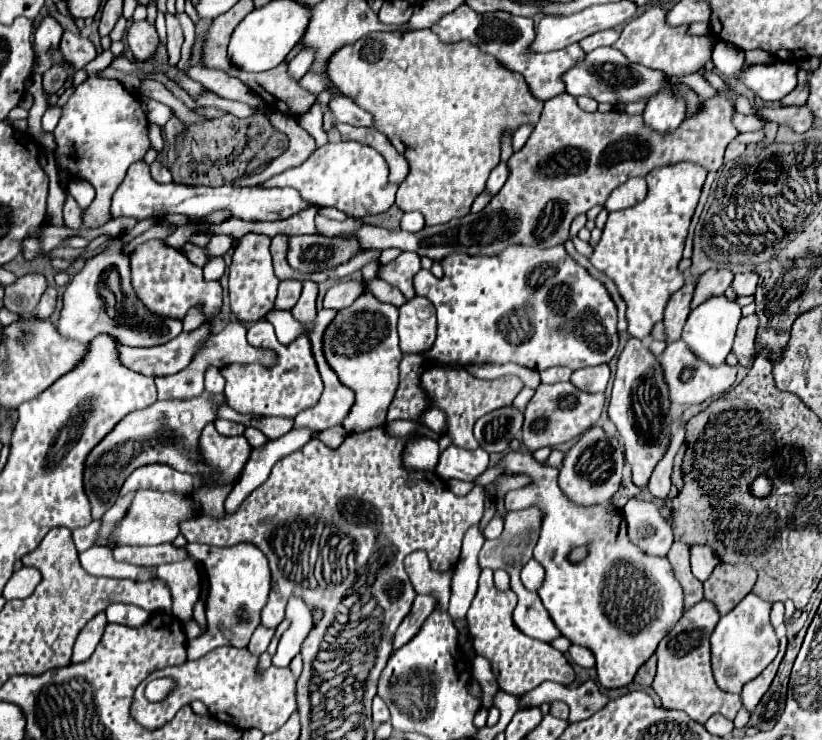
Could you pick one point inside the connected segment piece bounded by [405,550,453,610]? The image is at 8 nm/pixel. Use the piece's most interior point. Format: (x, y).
(434, 584)

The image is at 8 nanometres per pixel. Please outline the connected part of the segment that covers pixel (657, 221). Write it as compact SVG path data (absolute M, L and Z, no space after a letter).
M673 164L655 168L647 176L649 192L643 202L611 212L603 228L601 240L589 258L591 264L609 276L621 298L627 302L629 334L643 340L655 322L663 320L665 304L685 284L685 274L677 268L685 246L687 226L697 206L707 170L697 164Z

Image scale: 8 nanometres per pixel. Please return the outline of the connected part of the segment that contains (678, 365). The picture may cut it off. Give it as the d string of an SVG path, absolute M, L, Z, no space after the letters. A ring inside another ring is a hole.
M681 340L665 348L665 352L659 356L659 364L663 368L665 384L669 388L669 400L671 404L679 404L679 406L697 406L713 396L721 396L725 390L731 388L731 384L735 382L735 374L737 374L735 366L723 364L719 368L711 368L705 362L697 360Z

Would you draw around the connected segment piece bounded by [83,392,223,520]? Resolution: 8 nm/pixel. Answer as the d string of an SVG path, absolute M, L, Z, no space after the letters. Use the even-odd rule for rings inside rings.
M203 394L193 400L167 400L167 402L155 402L149 408L137 410L127 414L111 432L89 452L85 460L85 472L83 472L83 484L85 494L91 502L93 518L99 520L117 500L117 492L125 478L139 466L163 462L179 472L193 472L193 474L209 474L211 468L205 466L199 460L197 440L201 430L207 422L213 422L215 408L223 402L223 396L211 396Z

